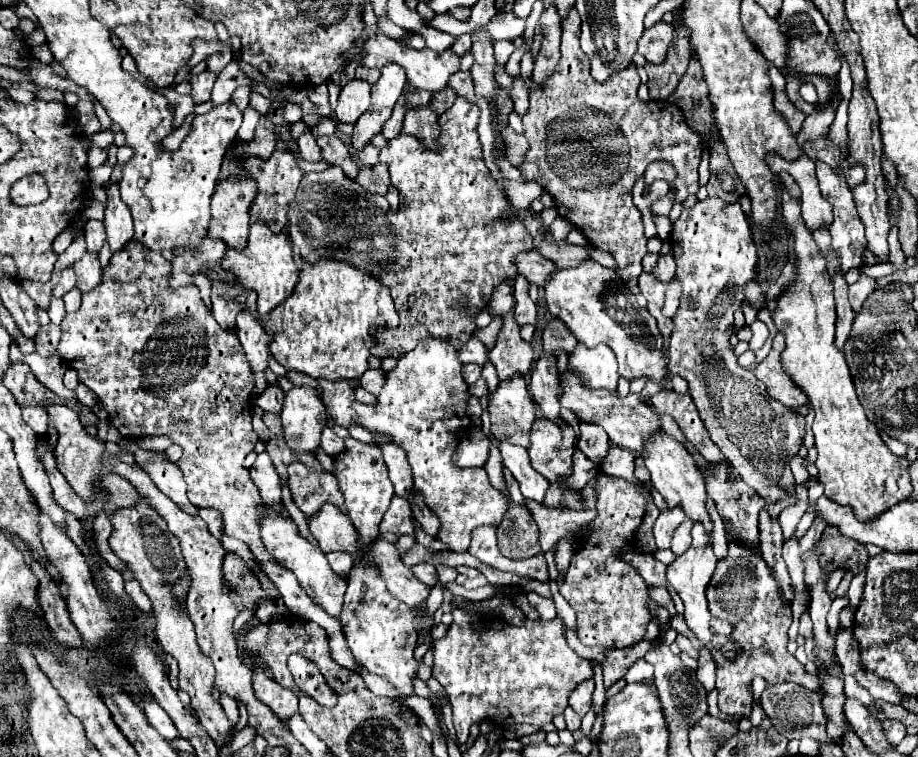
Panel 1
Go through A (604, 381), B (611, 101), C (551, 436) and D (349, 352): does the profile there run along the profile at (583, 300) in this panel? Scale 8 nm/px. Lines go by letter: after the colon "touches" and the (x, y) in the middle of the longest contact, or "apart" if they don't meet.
A: touches (609, 347)
B: touches (618, 275)
C: apart
D: apart

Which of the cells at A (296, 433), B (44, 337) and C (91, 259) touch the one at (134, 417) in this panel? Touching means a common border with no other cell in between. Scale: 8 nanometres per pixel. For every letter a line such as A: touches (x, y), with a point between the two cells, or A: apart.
A: apart
B: touches (59, 338)
C: touches (95, 286)

